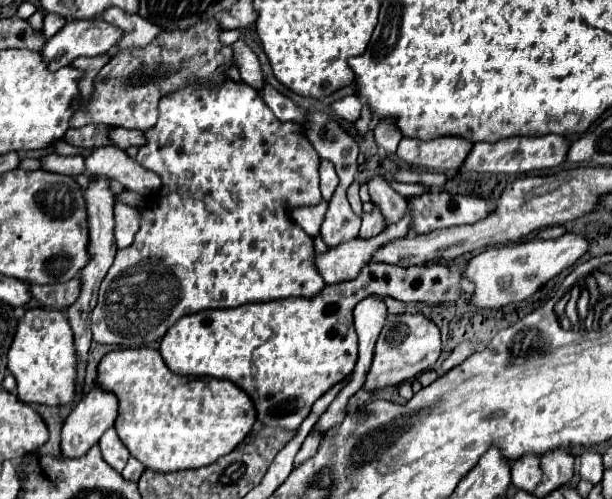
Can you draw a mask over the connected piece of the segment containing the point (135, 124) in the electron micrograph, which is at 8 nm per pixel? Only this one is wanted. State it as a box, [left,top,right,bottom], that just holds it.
[70,19,232,129]

